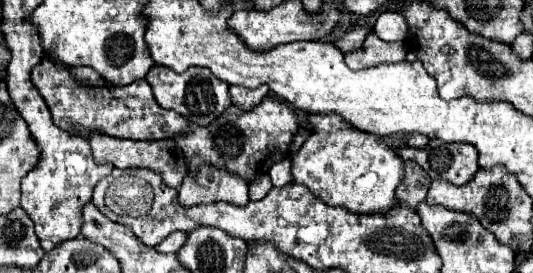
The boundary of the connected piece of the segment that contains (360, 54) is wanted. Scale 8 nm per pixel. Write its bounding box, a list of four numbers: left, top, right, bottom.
[344,32,408,70]

